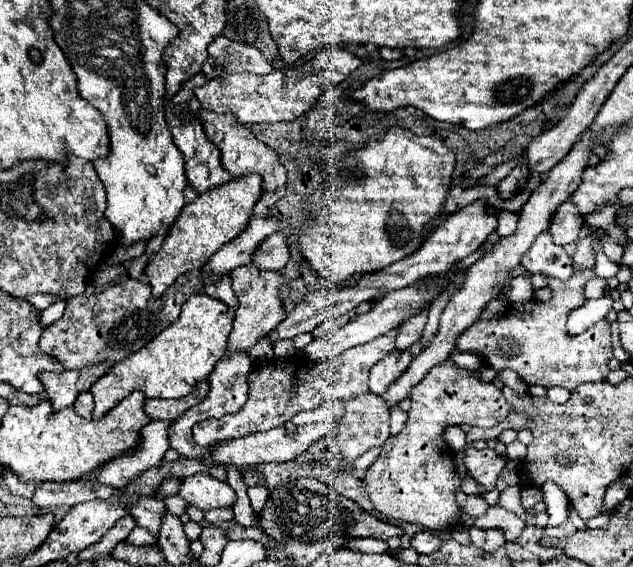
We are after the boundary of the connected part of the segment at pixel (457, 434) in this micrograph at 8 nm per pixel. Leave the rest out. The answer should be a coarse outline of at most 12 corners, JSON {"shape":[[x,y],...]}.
{"shape":[[447,426],[445,442],[453,450],[467,446],[459,426]]}

